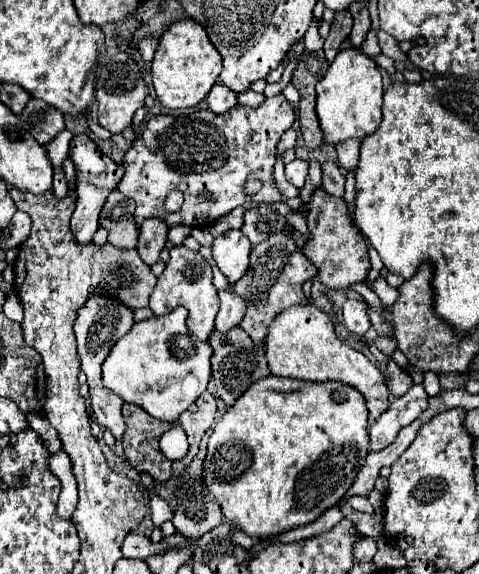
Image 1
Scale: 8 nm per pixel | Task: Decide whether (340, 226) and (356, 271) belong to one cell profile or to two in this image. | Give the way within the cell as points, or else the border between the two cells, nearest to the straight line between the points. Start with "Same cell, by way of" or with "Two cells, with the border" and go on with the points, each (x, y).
Same cell, by way of (349, 247)

